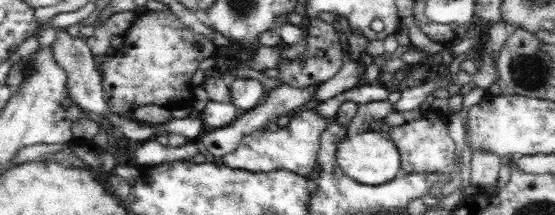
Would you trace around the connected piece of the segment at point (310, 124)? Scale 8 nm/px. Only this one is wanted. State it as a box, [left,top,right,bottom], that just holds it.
[216,109,333,177]

